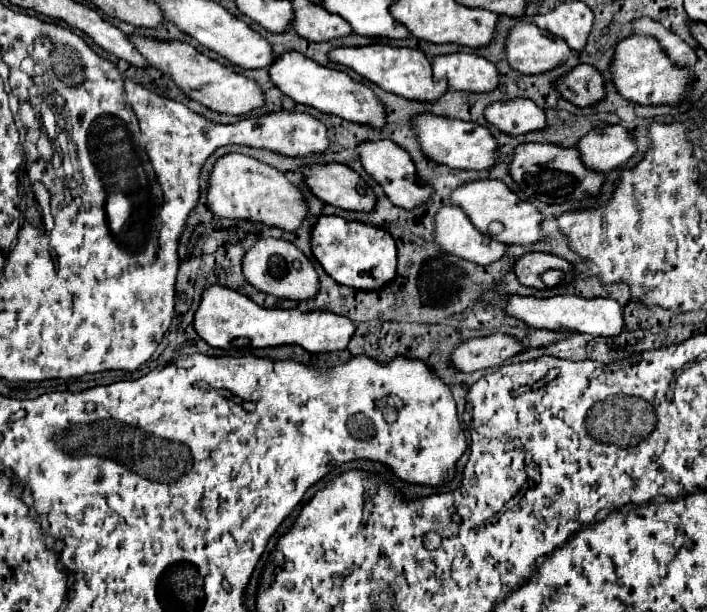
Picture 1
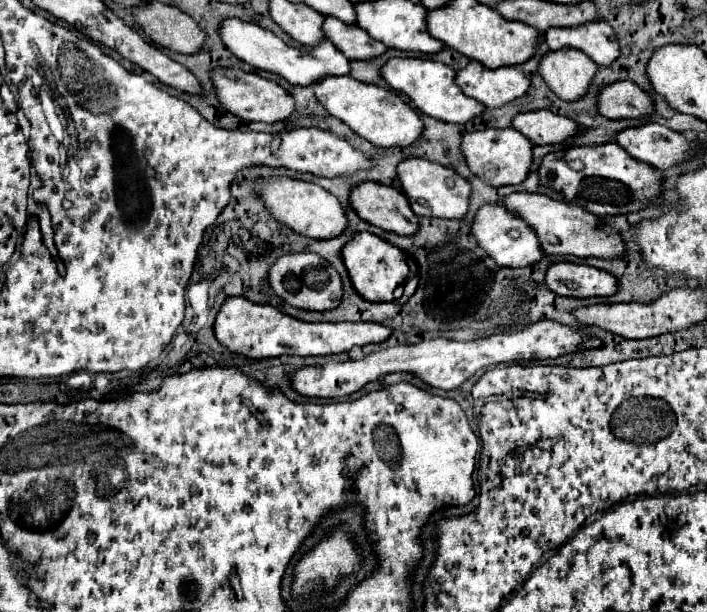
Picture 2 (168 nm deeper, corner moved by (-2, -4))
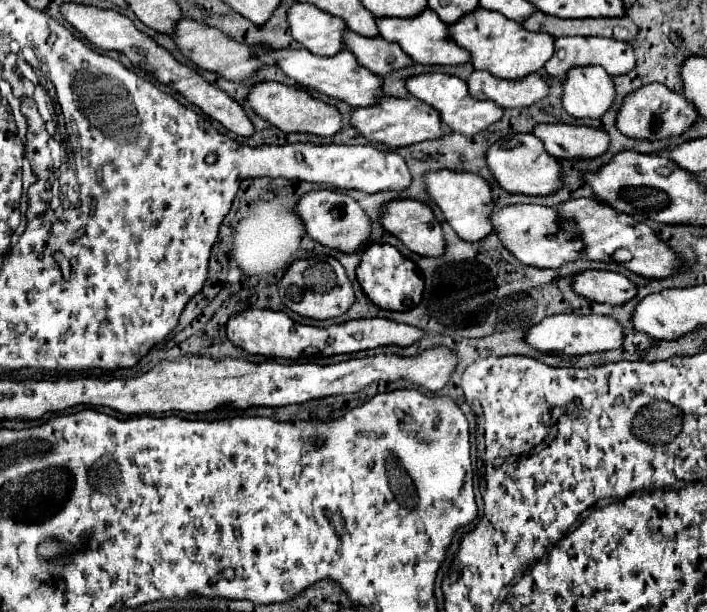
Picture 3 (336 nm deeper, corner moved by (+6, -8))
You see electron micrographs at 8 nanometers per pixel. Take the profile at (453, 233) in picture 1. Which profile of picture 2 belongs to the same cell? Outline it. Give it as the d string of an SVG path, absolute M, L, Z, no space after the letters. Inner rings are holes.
M502 202L484 204L476 212L476 218L472 224L472 234L478 240L480 248L486 250L492 256L492 260L496 260L500 266L508 266L508 268L532 266L546 256L546 252L542 252L542 244L540 244L536 232L522 218L518 218L518 214L510 212Z

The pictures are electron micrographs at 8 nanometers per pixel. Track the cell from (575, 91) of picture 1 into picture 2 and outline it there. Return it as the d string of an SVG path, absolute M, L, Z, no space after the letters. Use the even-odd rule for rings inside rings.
M614 82L600 92L598 110L612 120L646 118L656 112L654 98L634 82Z

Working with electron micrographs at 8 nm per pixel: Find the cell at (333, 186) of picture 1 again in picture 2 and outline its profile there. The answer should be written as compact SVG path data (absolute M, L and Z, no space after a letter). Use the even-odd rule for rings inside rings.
M362 182L352 190L350 202L358 216L382 230L412 236L418 232L420 216L416 216L406 200L406 194L392 186Z

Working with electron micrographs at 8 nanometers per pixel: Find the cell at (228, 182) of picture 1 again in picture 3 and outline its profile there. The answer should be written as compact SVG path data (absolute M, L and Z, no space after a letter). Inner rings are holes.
M334 190L306 192L296 202L294 212L302 220L306 234L326 248L334 248L334 250L342 250L342 252L354 252L354 250L362 250L370 242L368 240L370 222L366 218L364 210L358 206L356 200L352 200L344 192L334 192Z

